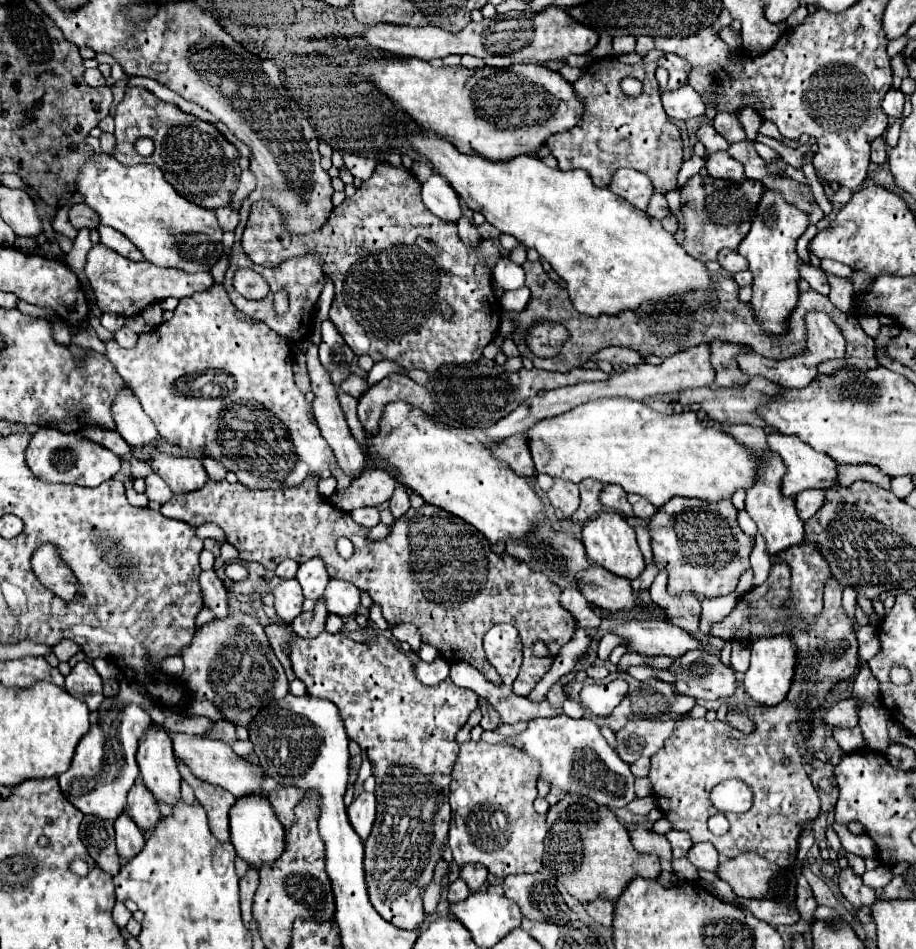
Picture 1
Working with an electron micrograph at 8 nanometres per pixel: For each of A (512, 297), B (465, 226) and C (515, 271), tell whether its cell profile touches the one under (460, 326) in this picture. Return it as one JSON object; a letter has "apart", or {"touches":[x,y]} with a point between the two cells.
{"A":{"touches":[501,306]},"B":{"touches":[462,241]},"C":{"touches":[492,269]}}

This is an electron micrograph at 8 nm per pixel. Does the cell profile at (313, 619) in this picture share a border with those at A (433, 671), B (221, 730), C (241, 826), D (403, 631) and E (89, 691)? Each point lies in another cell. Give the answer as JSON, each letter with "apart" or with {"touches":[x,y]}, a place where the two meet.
{"A":"apart","B":"apart","C":"apart","D":"apart","E":"apart"}

